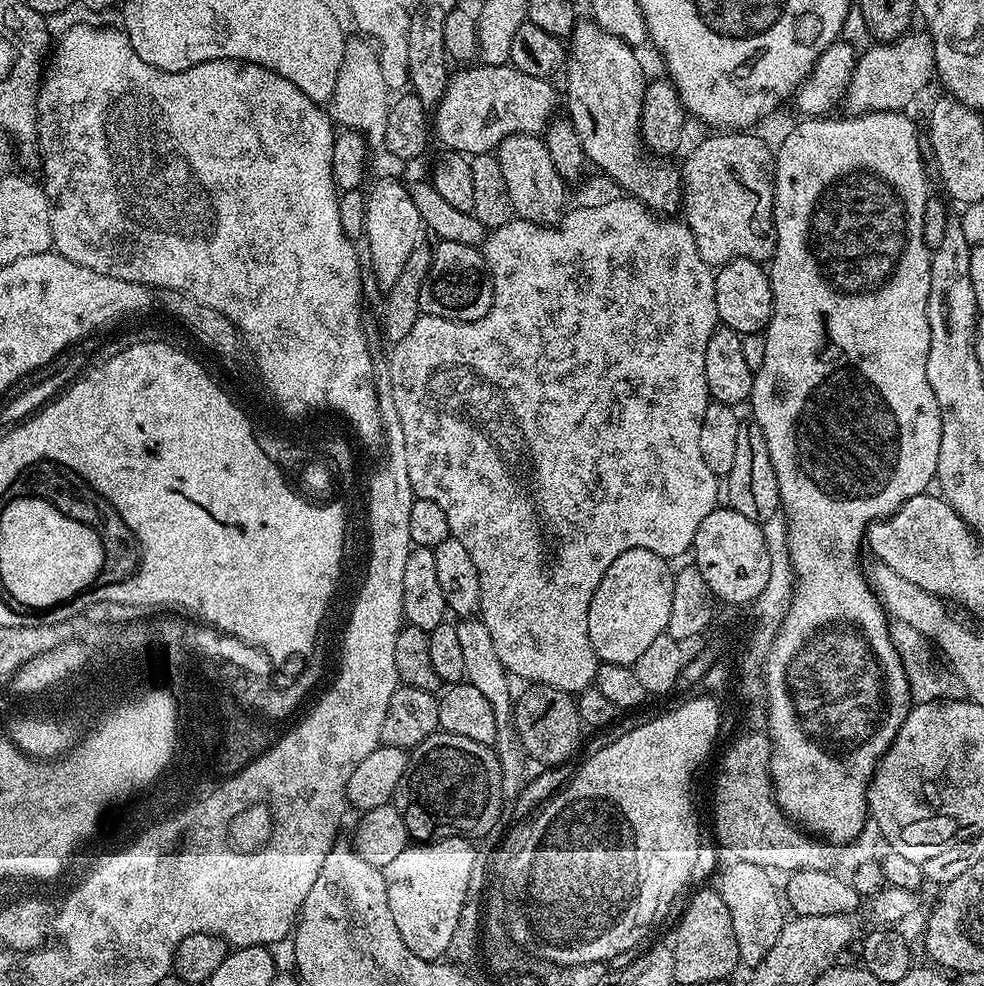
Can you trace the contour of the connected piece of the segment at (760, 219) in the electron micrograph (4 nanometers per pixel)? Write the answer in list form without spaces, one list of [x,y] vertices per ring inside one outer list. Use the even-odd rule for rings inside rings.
[[[724,130],[719,134],[708,134],[704,141],[689,154],[682,164],[682,213],[688,228],[694,234],[694,242],[698,246],[698,254],[702,254],[702,262],[710,266],[729,264],[731,260],[746,258],[761,262],[771,261],[776,252],[776,227],[772,221],[772,203],[774,202],[774,182],[776,181],[776,158],[773,145],[768,145],[760,136],[755,136],[752,130]]]

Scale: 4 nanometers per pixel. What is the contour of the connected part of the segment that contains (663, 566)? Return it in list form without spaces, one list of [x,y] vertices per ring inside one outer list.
[[[641,548],[626,550],[610,562],[610,570],[602,574],[588,611],[588,633],[597,661],[631,666],[654,638],[667,633],[674,594],[674,568],[668,564],[665,557]]]

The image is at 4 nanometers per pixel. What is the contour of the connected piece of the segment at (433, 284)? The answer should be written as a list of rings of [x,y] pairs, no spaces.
[[[439,241],[432,248],[430,270],[426,282],[422,282],[420,311],[425,316],[437,316],[443,320],[474,322],[486,314],[492,305],[492,280],[479,247],[462,242]]]

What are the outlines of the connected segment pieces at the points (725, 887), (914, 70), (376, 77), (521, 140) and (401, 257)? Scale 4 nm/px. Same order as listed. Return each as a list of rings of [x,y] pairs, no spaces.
[[[741,860],[733,861],[732,864],[729,876],[718,883],[718,891],[730,911],[740,961],[745,967],[748,965],[749,968],[755,968],[765,960],[786,923],[784,904],[781,895],[780,898],[778,896],[769,869]]]
[[[909,30],[904,33],[904,35],[899,36],[896,40],[890,40],[887,42],[876,42],[873,43],[871,48],[865,48],[863,51],[857,55],[856,66],[852,71],[852,77],[848,83],[848,90],[844,94],[844,99],[842,101],[843,107],[848,107],[847,111],[852,114],[863,114],[866,112],[904,112],[907,109],[907,104],[927,86],[931,80],[934,80],[934,73],[936,71],[936,58],[934,54],[934,46],[932,45],[932,38],[928,35],[927,31],[920,30]]]
[[[349,39],[344,45],[344,60],[338,70],[338,82],[334,82],[330,112],[341,129],[356,131],[358,135],[363,136],[369,149],[380,150],[384,148],[386,138],[390,89],[383,81],[375,47],[367,39],[357,39]]]
[[[535,135],[506,137],[497,146],[496,157],[513,205],[524,204],[523,219],[545,226],[559,221],[566,211],[564,205],[566,183],[554,168],[543,139]]]
[[[380,180],[376,185],[373,186],[372,189],[367,189],[366,192],[366,226],[364,227],[363,239],[365,241],[368,240],[368,256],[366,252],[366,260],[372,263],[372,272],[376,275],[376,284],[380,287],[380,290],[387,290],[390,286],[394,286],[394,282],[398,282],[398,277],[402,275],[402,270],[406,267],[406,258],[410,258],[410,250],[414,250],[418,241],[421,239],[420,232],[422,233],[422,221],[420,219],[420,215],[418,214],[418,206],[414,206],[414,198],[410,198],[410,194],[408,193],[408,184],[402,182],[399,184],[396,180]]]

